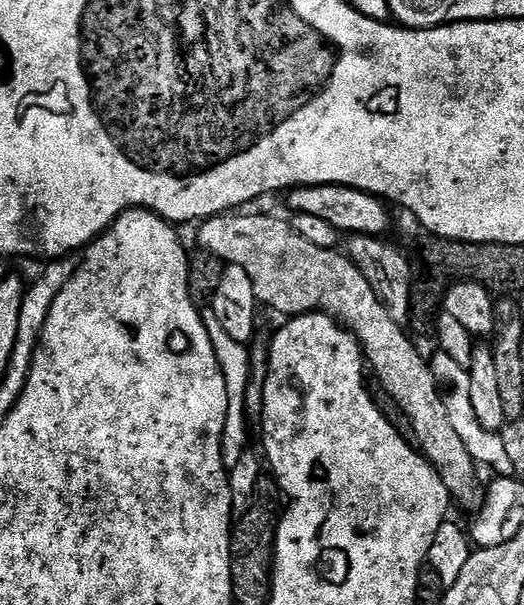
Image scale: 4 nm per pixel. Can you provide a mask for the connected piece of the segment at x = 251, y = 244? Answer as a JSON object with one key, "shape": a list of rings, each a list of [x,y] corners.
{"shape":[[[226,212],[204,219],[197,234],[197,242],[201,245],[198,247],[230,266],[243,268],[262,307],[270,306],[284,316],[320,311],[336,318],[351,331],[362,348],[372,377],[374,374],[376,381],[395,396],[395,404],[407,412],[415,427],[416,445],[437,470],[450,495],[461,502],[476,499],[479,466],[471,452],[467,452],[467,444],[463,444],[459,432],[455,432],[451,416],[447,416],[445,399],[432,365],[413,347],[414,339],[401,331],[404,330],[402,323],[391,320],[391,312],[387,312],[357,265],[342,251],[340,254],[340,249],[324,250],[303,240],[286,219],[284,222],[269,214],[241,213],[245,212]]]}

